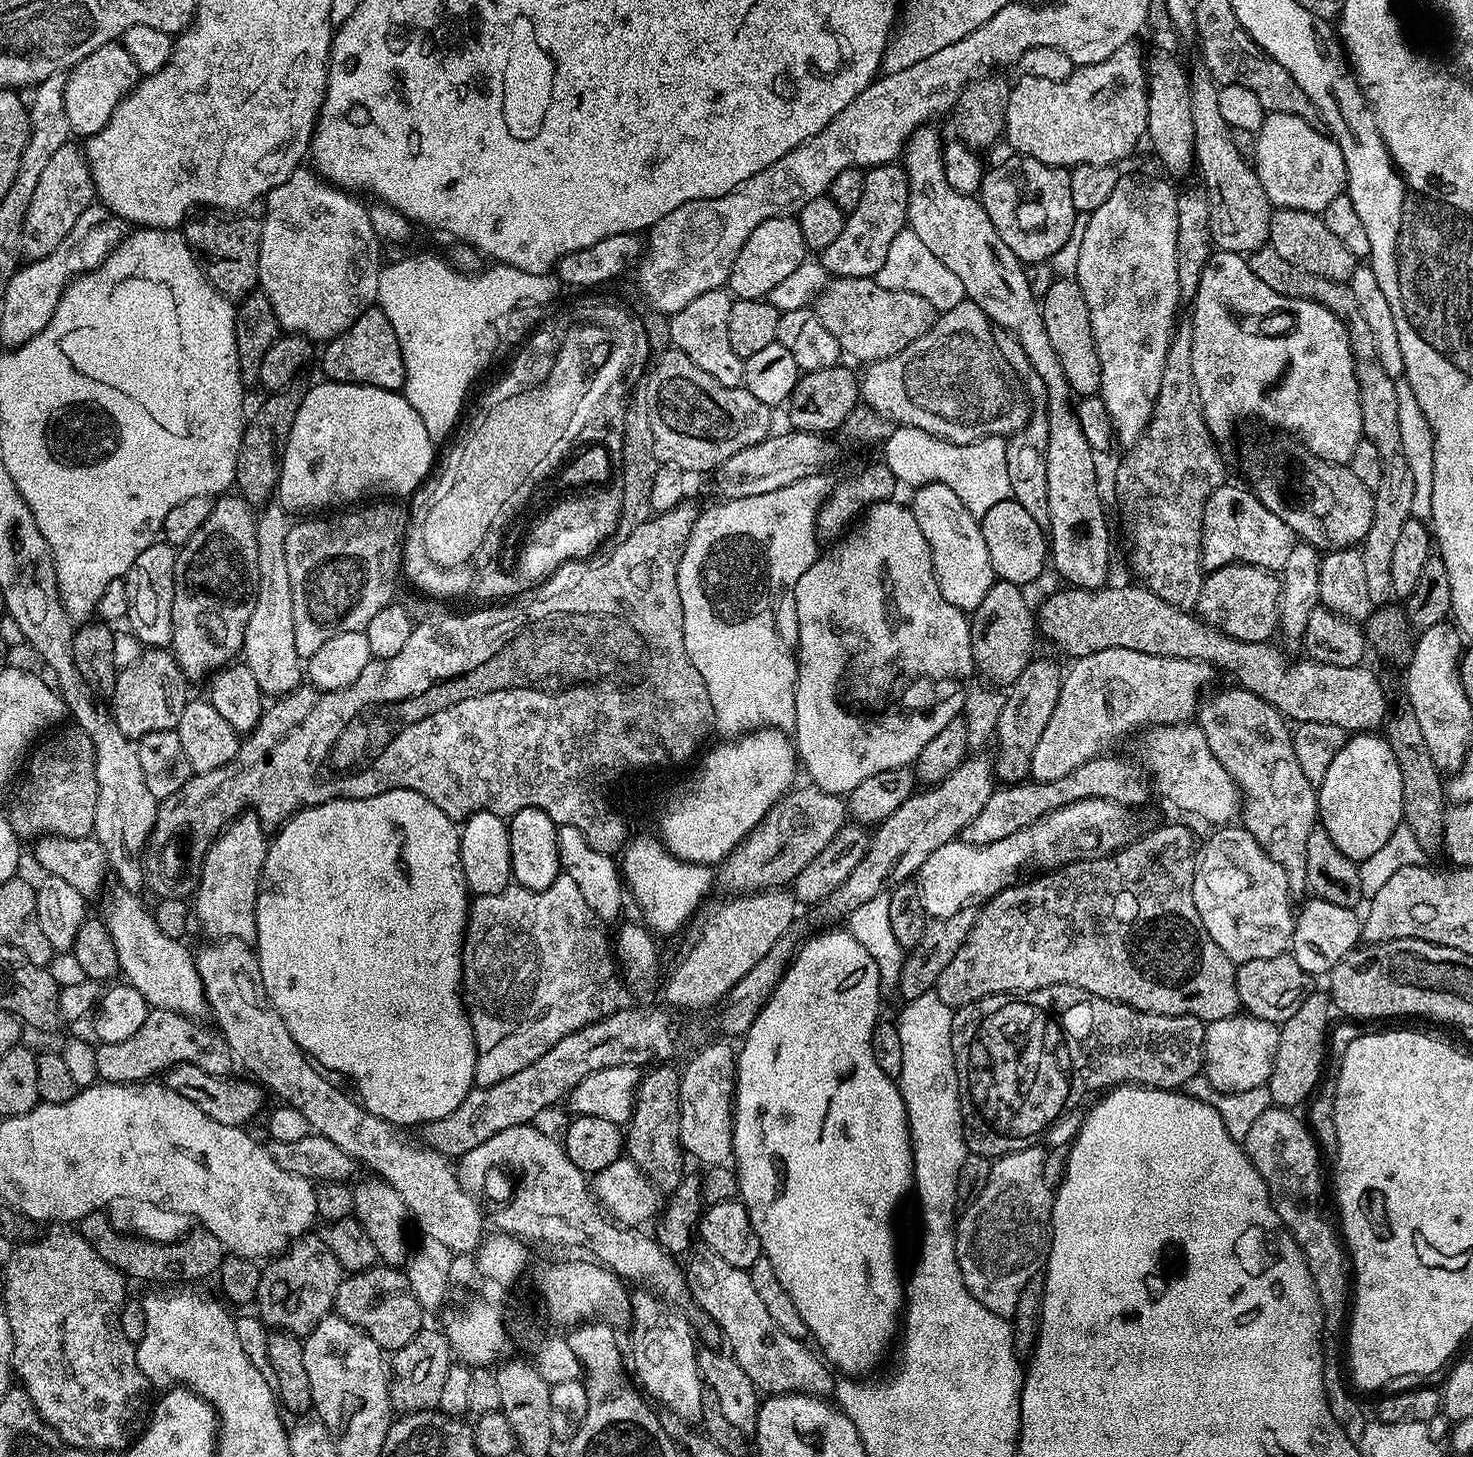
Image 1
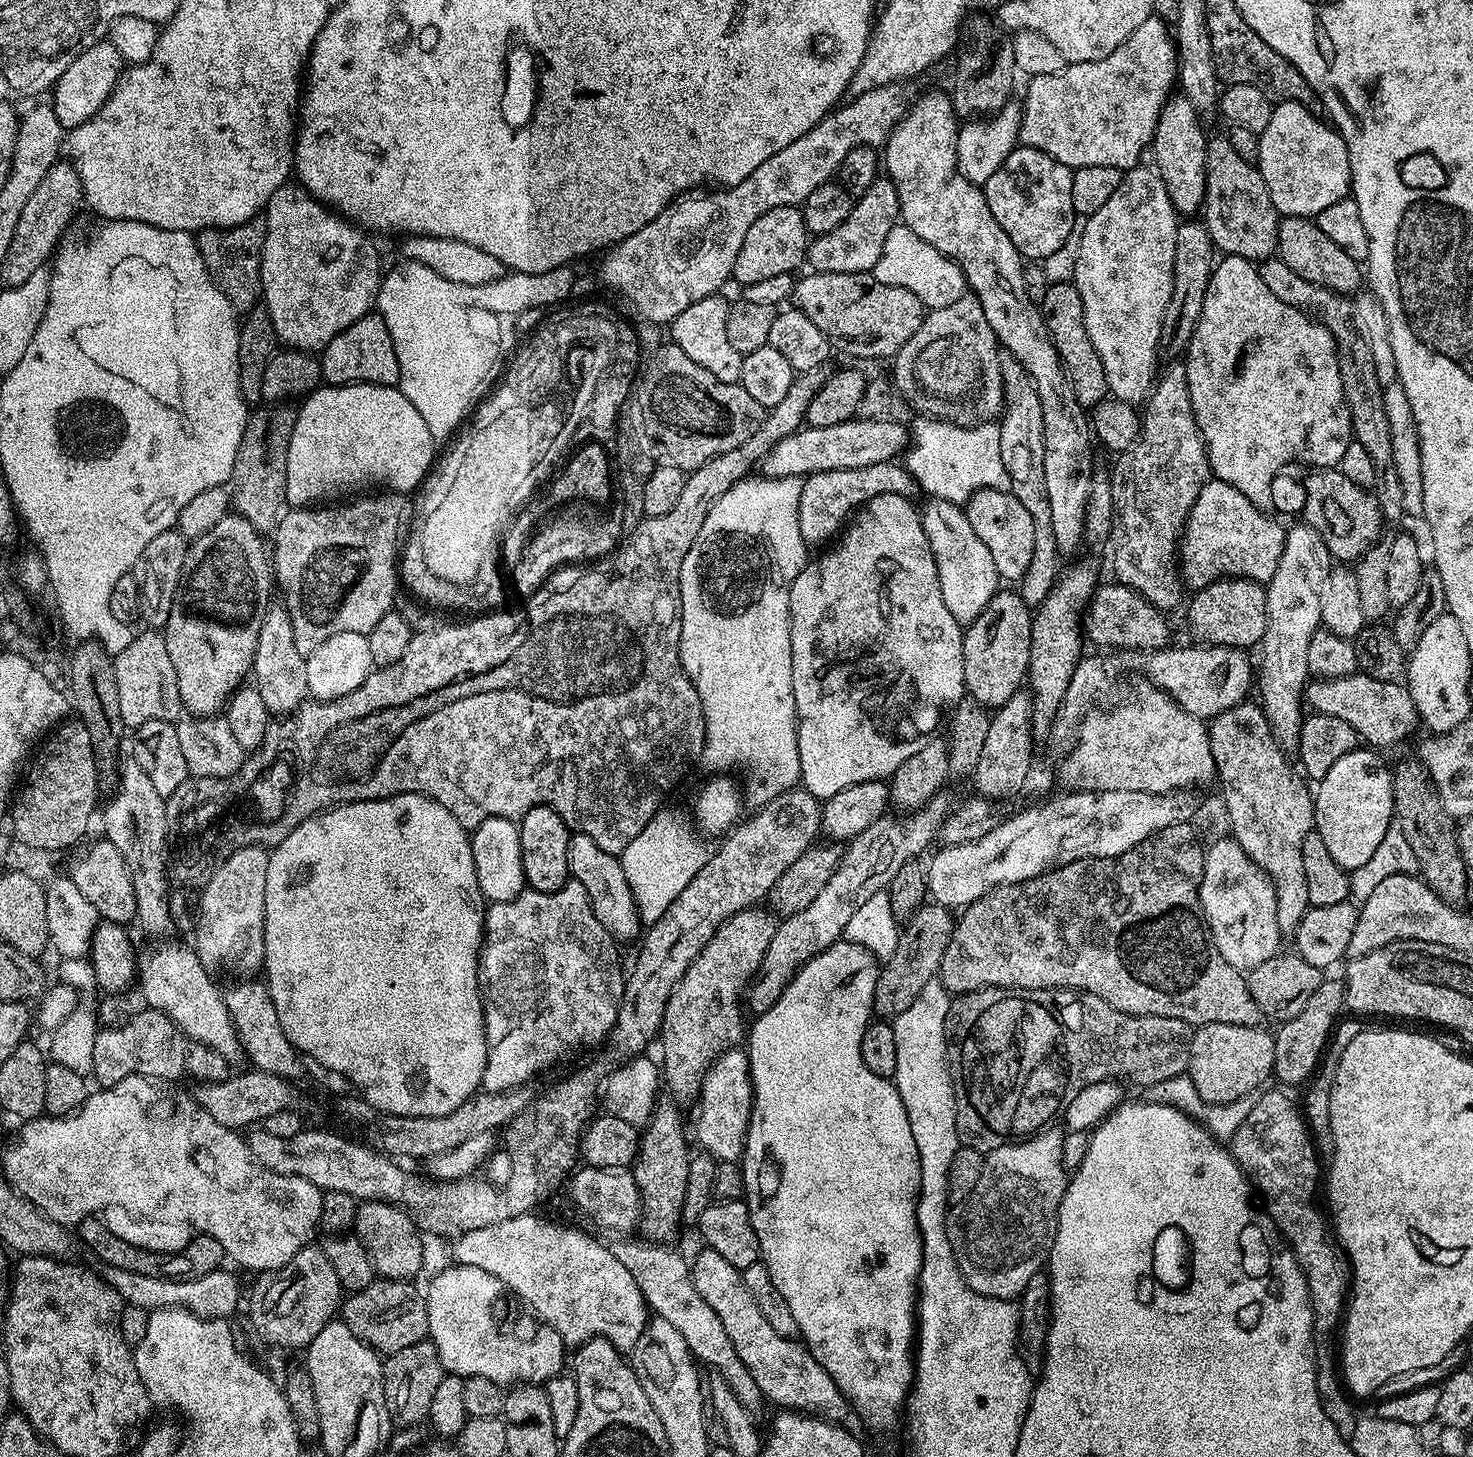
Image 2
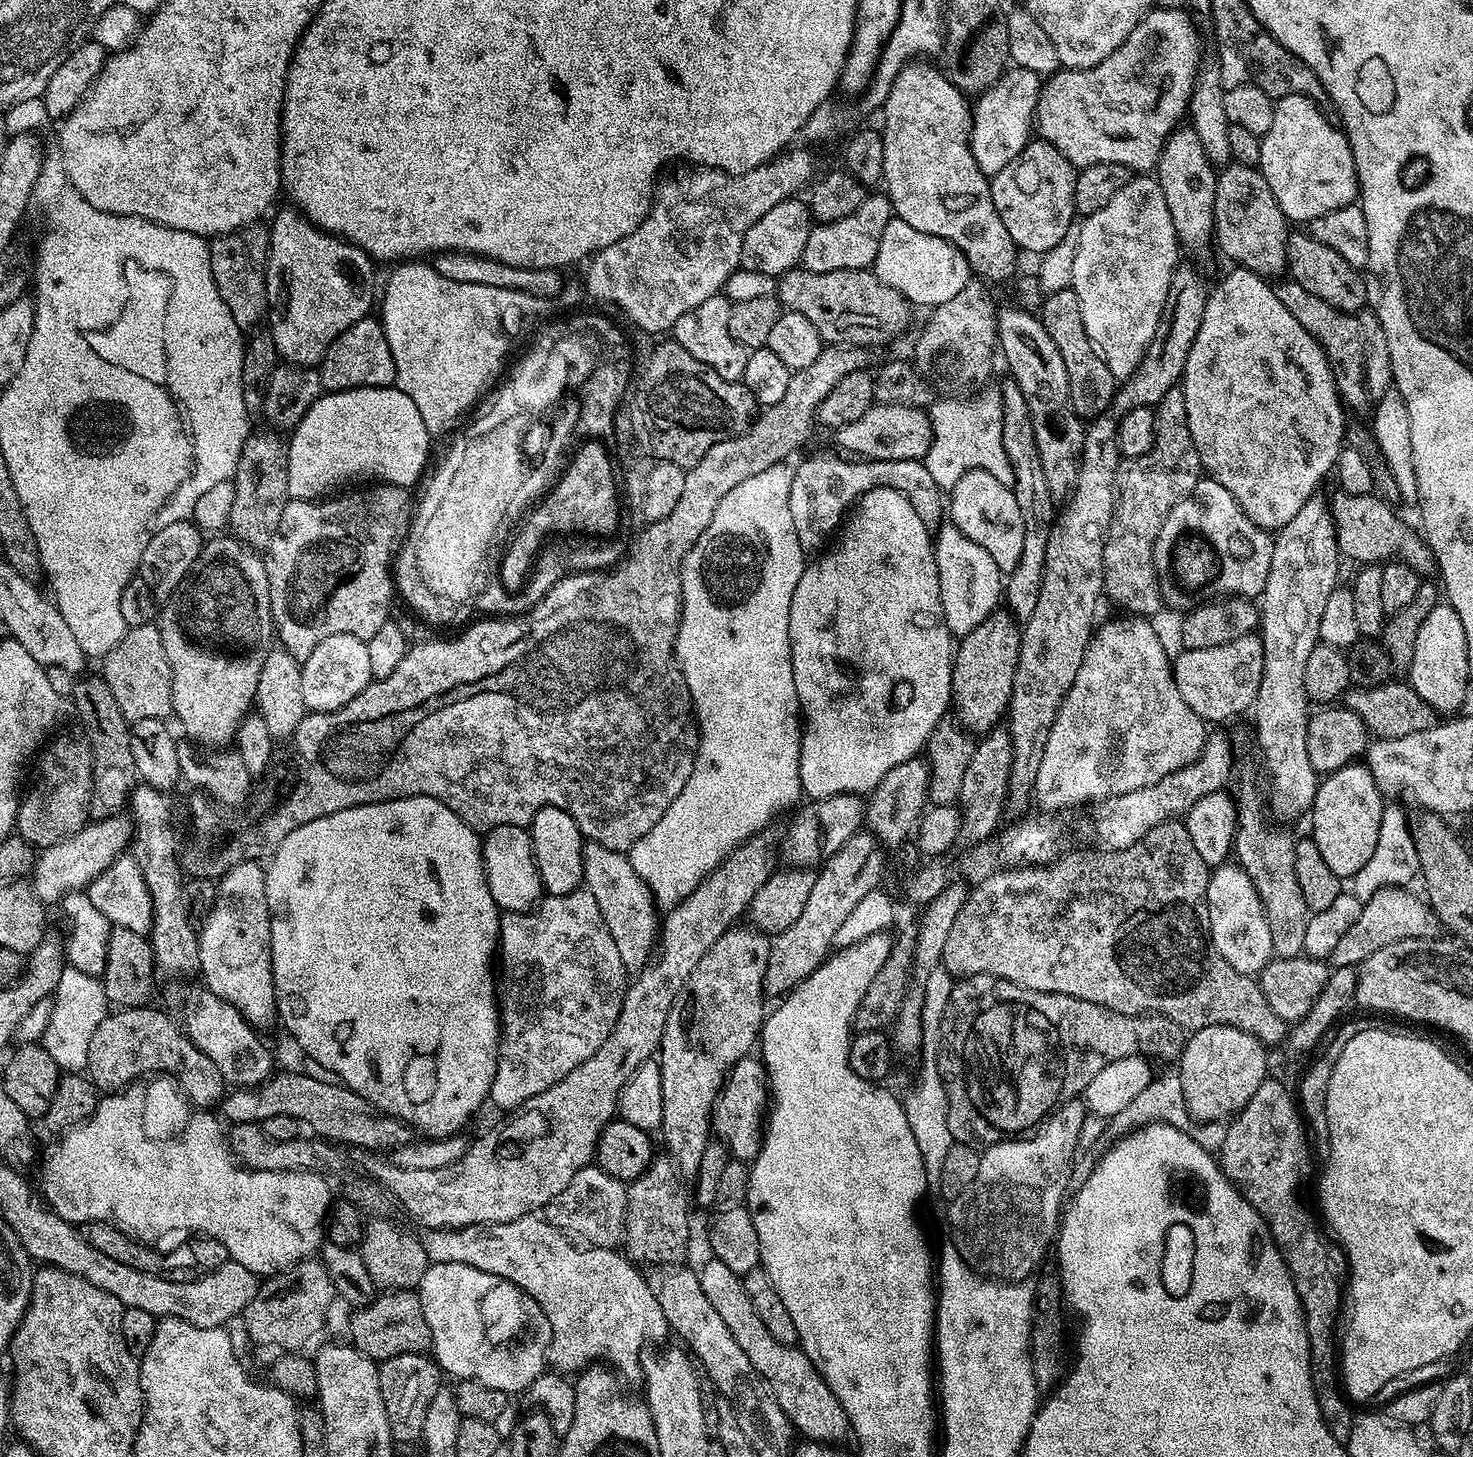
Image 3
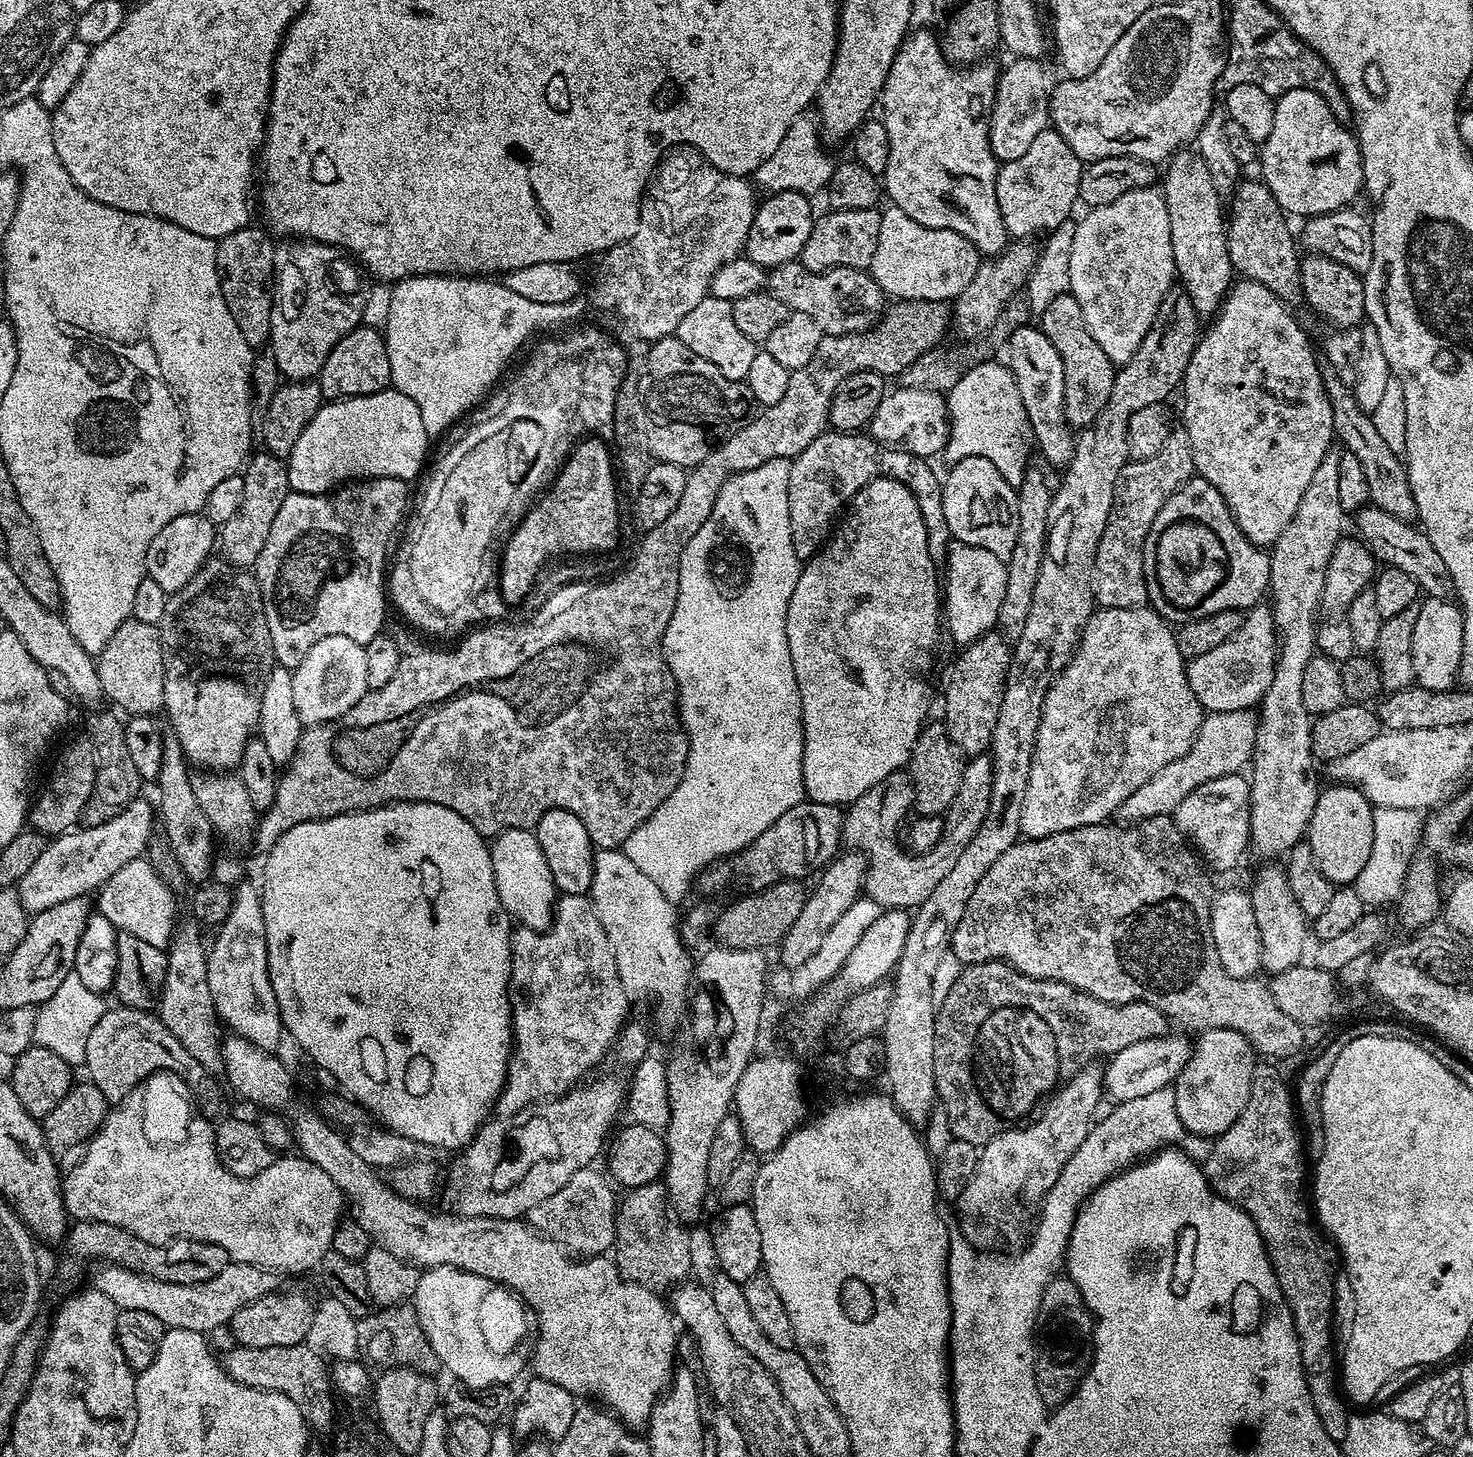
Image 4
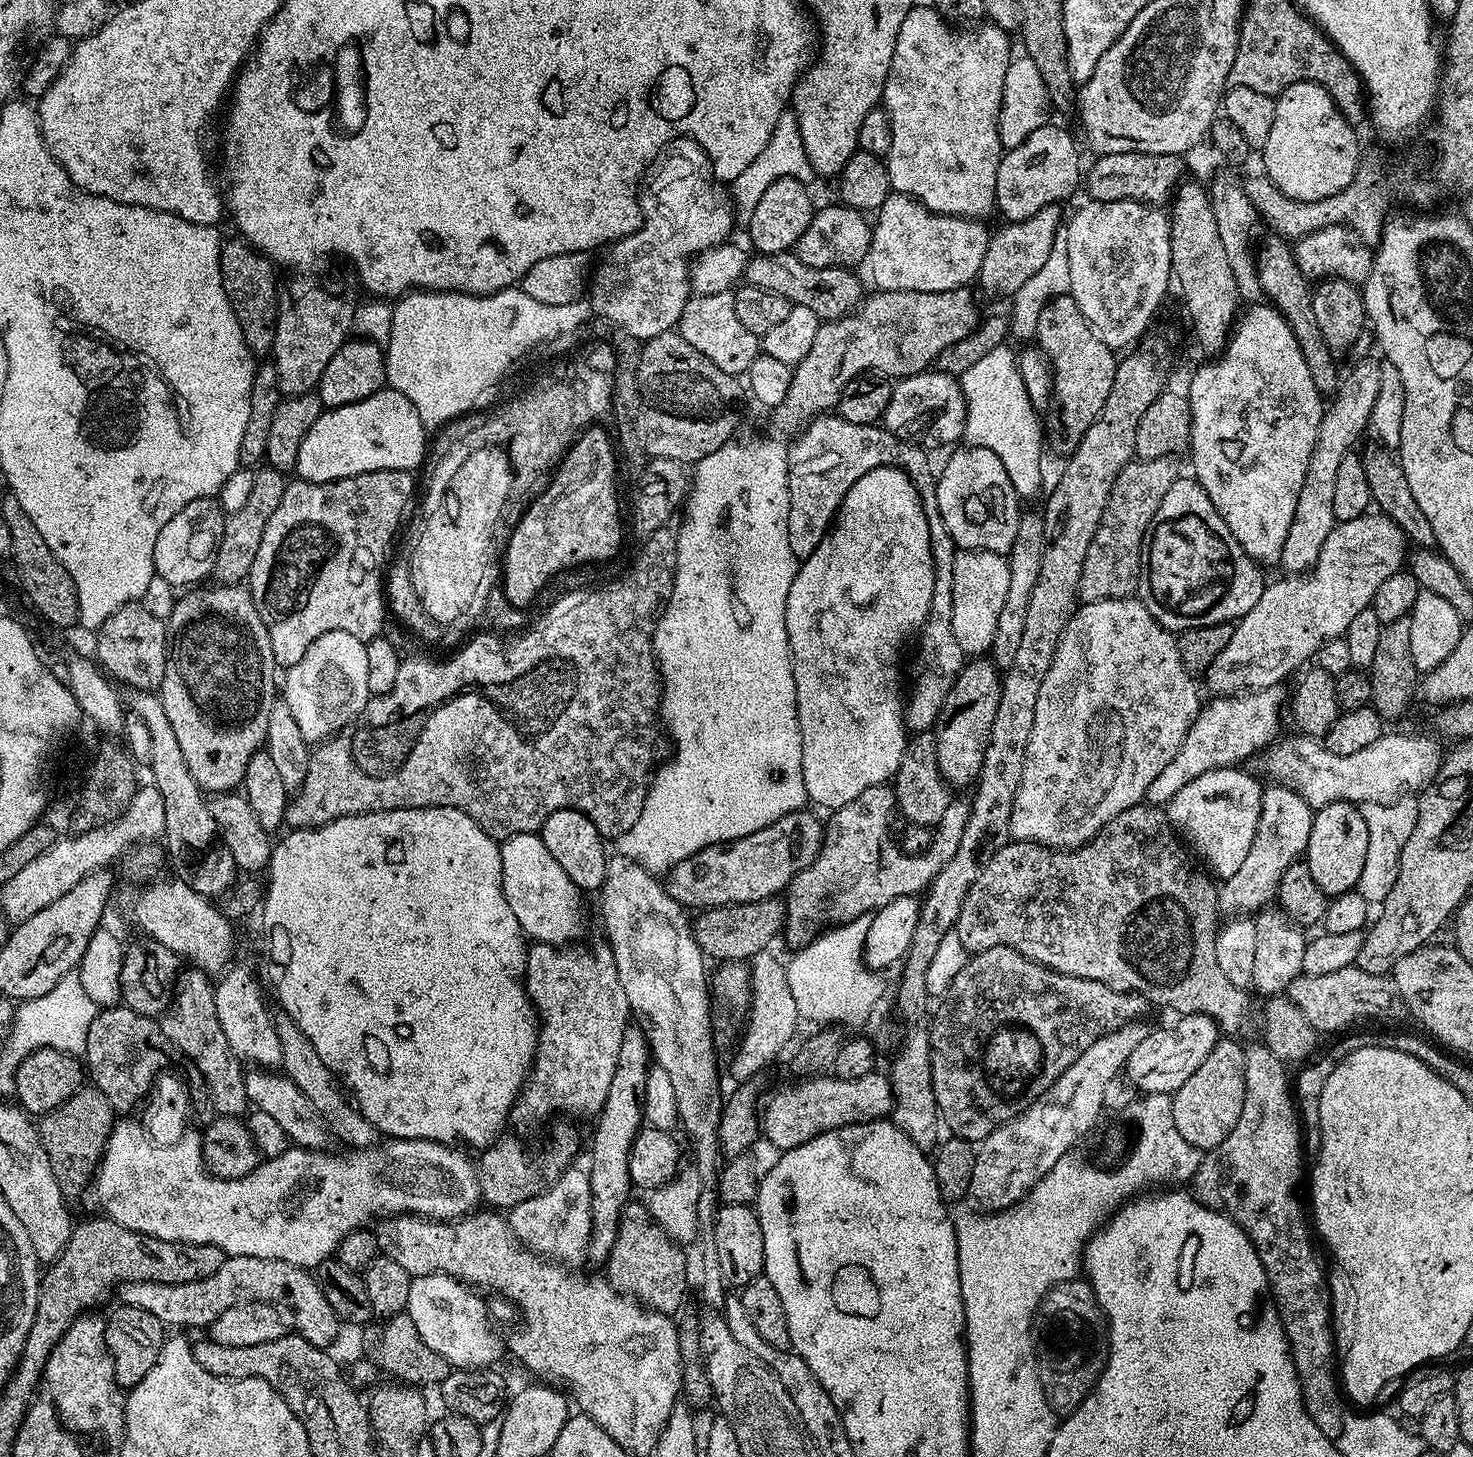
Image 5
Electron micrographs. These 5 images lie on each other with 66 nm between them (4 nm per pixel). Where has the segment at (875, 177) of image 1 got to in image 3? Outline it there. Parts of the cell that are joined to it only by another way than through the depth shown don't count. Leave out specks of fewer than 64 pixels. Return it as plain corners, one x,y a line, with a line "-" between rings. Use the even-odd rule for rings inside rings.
865,195
862,206
846,218
838,218
829,224
817,223
810,238
806,238
806,250
802,267
811,272
826,274
830,270
871,269
876,262
878,245
882,243
882,230
894,219
892,204
887,195

